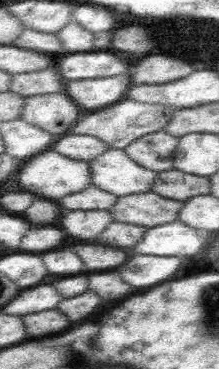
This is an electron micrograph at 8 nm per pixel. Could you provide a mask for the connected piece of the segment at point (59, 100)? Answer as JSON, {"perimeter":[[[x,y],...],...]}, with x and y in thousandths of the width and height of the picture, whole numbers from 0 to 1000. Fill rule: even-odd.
{"perimeter":[[[219,252],[110,266],[96,328],[137,333],[256,371],[292,369],[397,301],[361,293],[274,252]]]}

